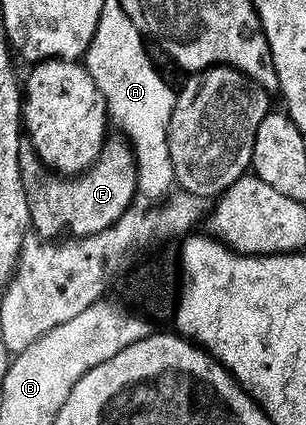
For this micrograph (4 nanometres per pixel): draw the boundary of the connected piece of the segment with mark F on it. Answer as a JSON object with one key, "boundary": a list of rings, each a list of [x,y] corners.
{"boundary":[[[116,136],[103,143],[98,160],[87,172],[62,176],[48,169],[37,156],[29,140],[22,141],[18,150],[21,182],[29,204],[31,226],[44,241],[60,239],[65,230],[74,238],[88,238],[113,227],[137,198],[139,171],[135,167],[135,152],[130,142]]]}

